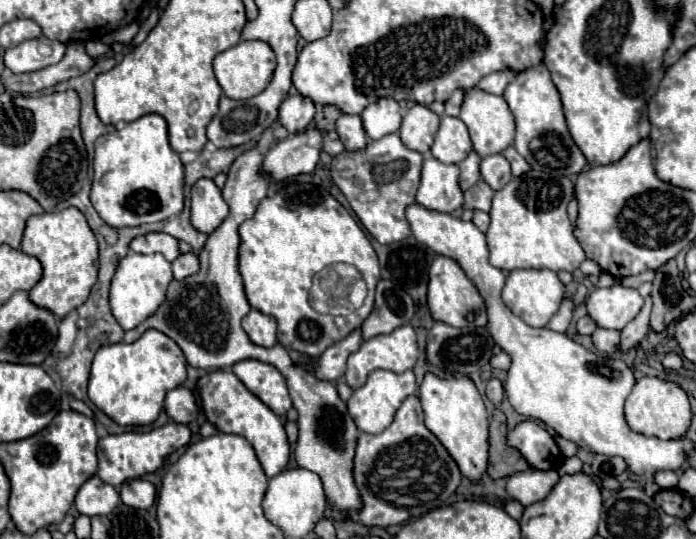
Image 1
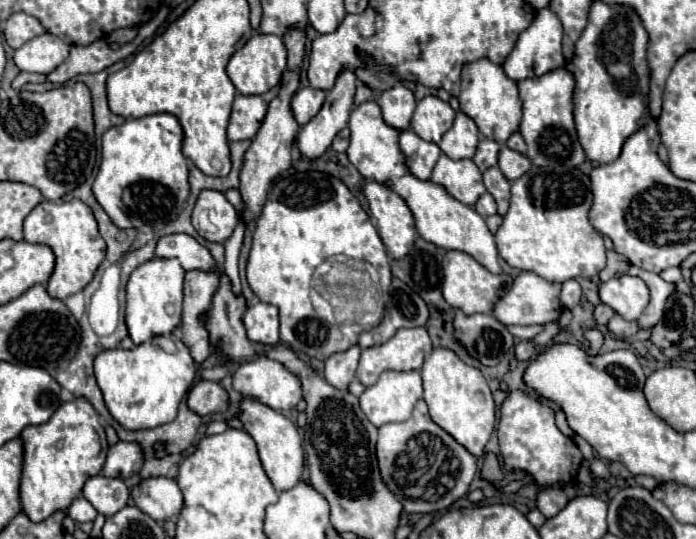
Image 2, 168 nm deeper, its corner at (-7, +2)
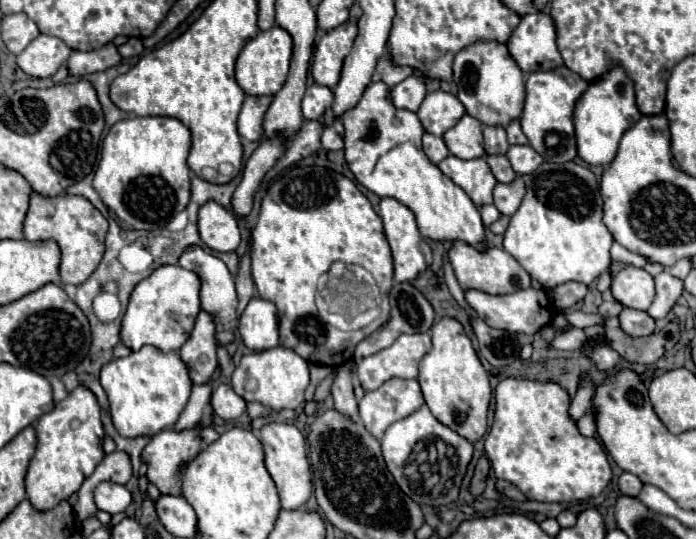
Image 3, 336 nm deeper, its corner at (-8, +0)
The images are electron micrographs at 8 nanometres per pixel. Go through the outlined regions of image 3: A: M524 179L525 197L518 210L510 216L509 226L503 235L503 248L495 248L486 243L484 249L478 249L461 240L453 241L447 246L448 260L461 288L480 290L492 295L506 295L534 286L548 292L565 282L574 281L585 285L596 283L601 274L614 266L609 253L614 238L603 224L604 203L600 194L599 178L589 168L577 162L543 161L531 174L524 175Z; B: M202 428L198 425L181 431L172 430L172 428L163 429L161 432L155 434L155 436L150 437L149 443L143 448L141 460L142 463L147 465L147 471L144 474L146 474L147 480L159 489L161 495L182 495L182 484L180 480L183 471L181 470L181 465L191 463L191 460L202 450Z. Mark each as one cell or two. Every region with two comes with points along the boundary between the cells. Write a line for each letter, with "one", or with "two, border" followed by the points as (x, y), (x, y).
A: two, border (503, 247), (526, 271), (535, 285)
B: one

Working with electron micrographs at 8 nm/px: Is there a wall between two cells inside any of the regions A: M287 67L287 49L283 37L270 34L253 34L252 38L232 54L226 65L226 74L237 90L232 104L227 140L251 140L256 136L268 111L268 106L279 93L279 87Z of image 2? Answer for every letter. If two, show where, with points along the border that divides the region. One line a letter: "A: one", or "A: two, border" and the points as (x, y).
A: two, border (279, 85), (274, 85), (260, 94), (237, 93)

